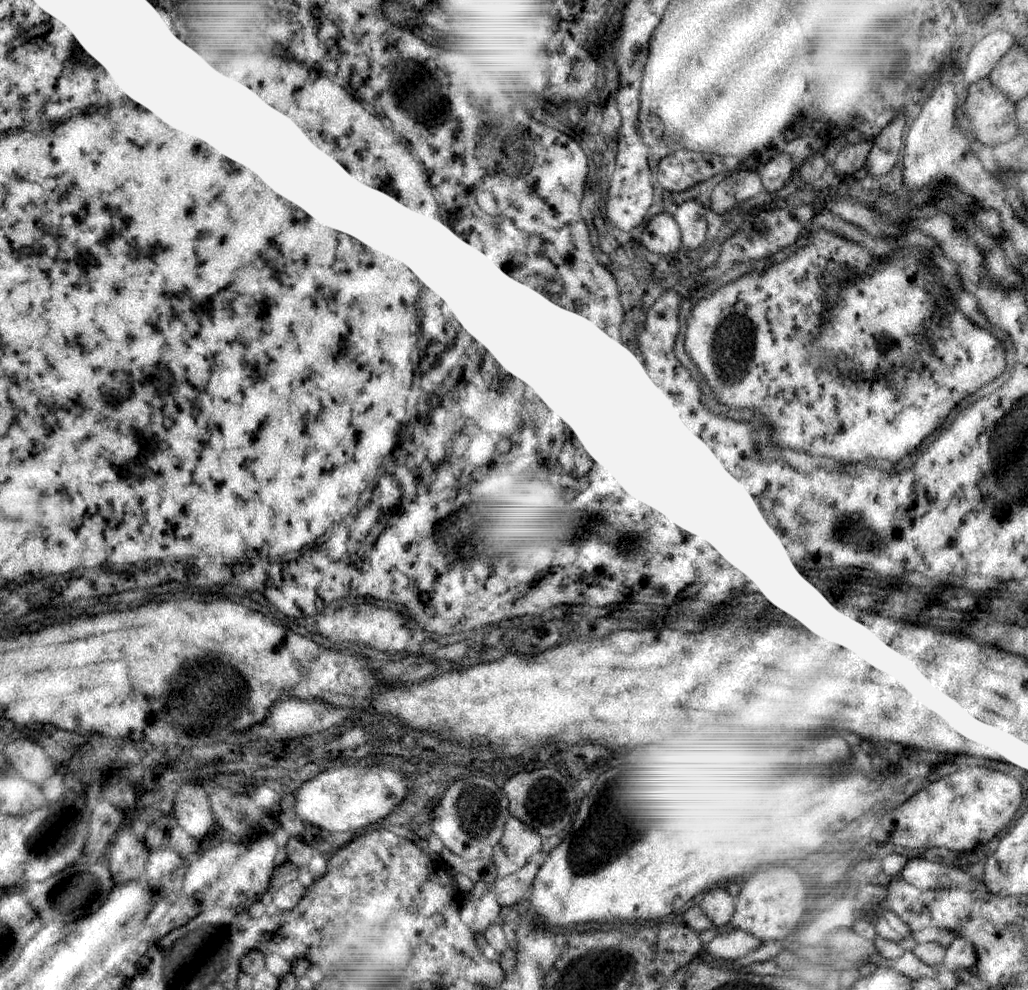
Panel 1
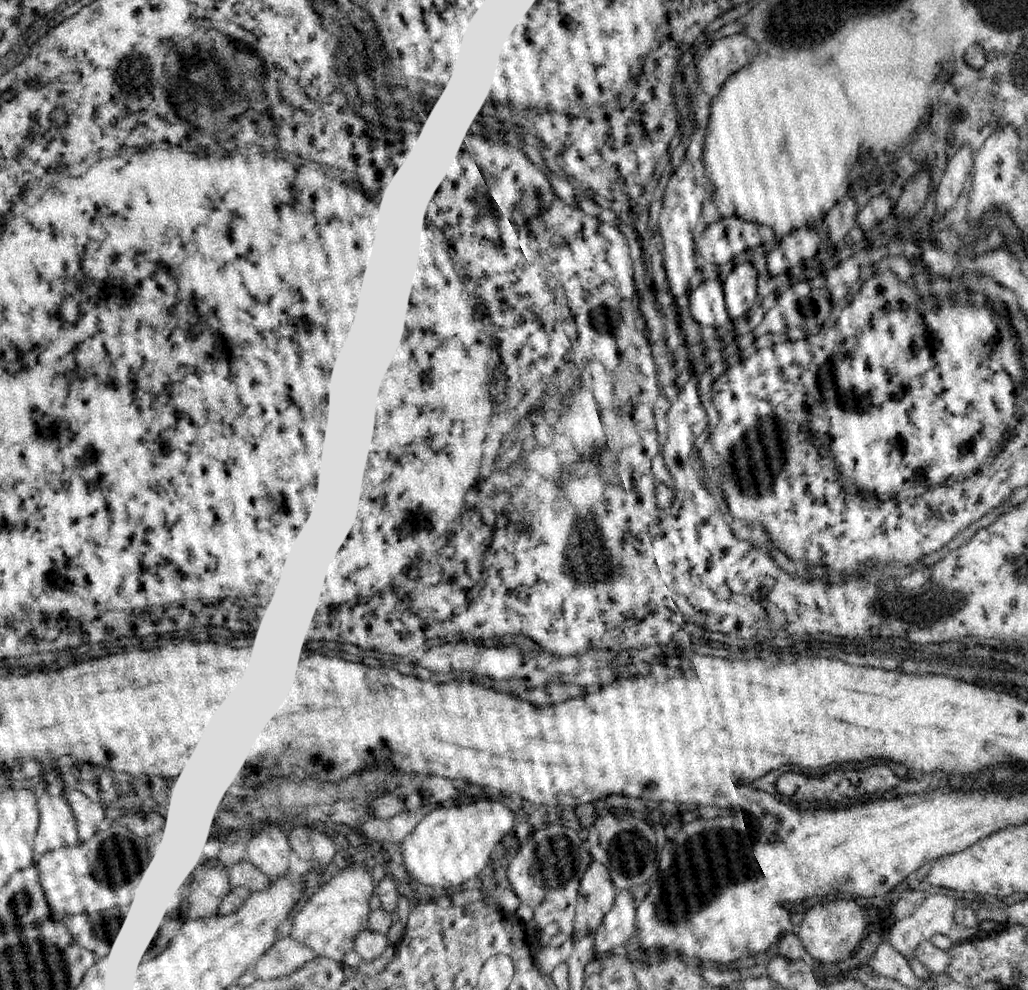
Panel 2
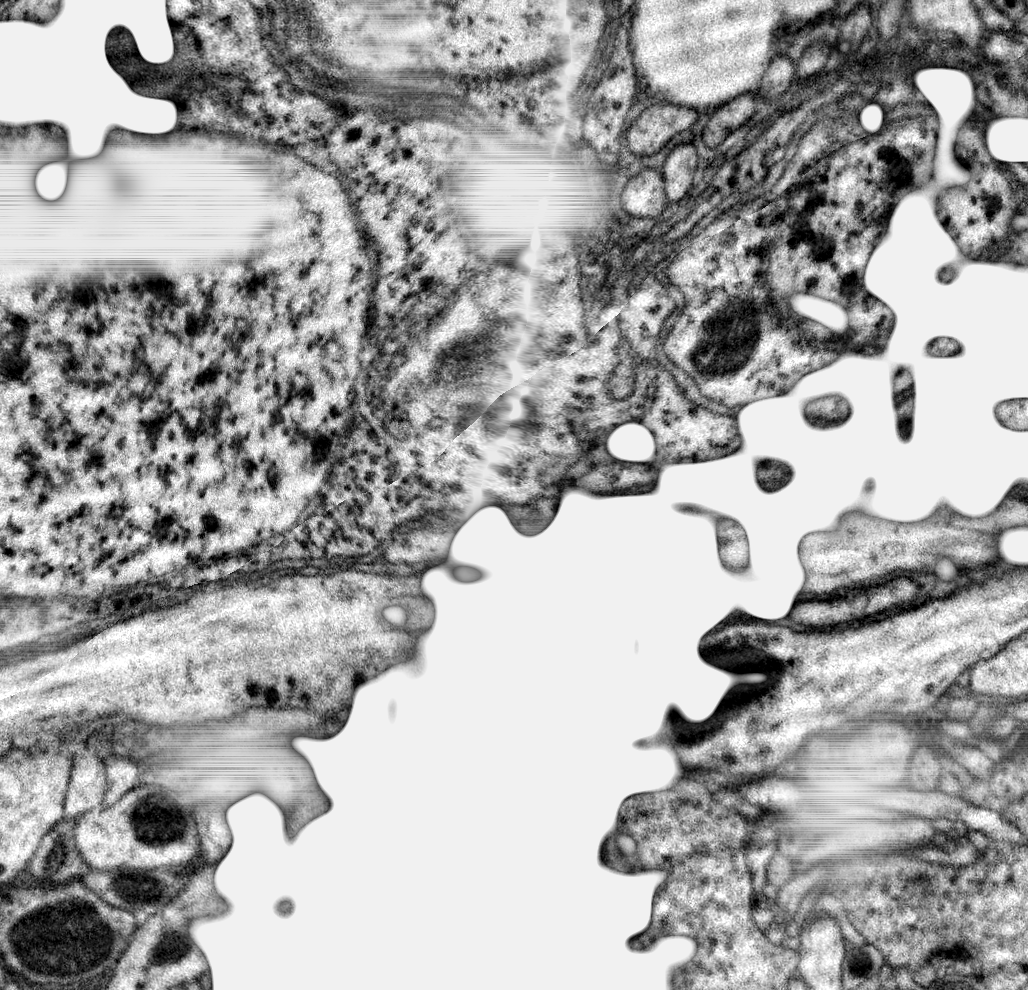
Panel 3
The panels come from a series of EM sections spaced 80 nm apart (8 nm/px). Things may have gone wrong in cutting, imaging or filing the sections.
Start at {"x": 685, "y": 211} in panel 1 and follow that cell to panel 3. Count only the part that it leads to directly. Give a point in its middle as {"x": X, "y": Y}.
{"x": 678, "y": 169}

